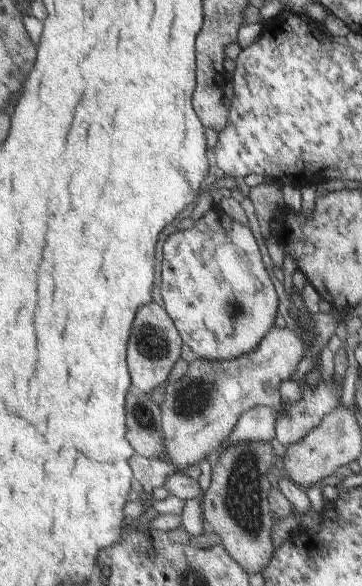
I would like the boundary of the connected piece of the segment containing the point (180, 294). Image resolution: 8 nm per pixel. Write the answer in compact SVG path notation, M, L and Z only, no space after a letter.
M215 206L196 220L192 228L171 233L162 245L159 272L162 307L197 359L228 361L255 352L258 344L273 326L277 294L261 262L257 242L247 227L231 220Z

